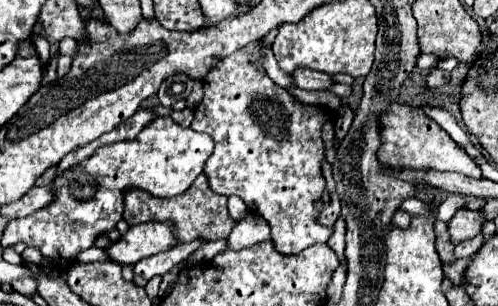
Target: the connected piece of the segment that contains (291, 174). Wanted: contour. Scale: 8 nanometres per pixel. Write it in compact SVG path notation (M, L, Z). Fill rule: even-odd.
M252 42L252 46L230 54L206 74L206 78L202 80L204 98L194 110L192 128L210 134L216 144L212 156L206 160L204 166L210 188L222 196L240 196L254 214L260 214L268 220L274 232L272 242L276 244L276 250L282 254L296 254L312 244L326 242L332 234L332 228L316 224L318 212L314 208L314 200L320 200L326 188L326 180L322 174L322 160L326 158L322 126L326 122L332 122L334 116L328 108L304 104L296 100L286 88L274 84L264 70L264 60L252 60L252 56L262 52L264 48L264 42Z

